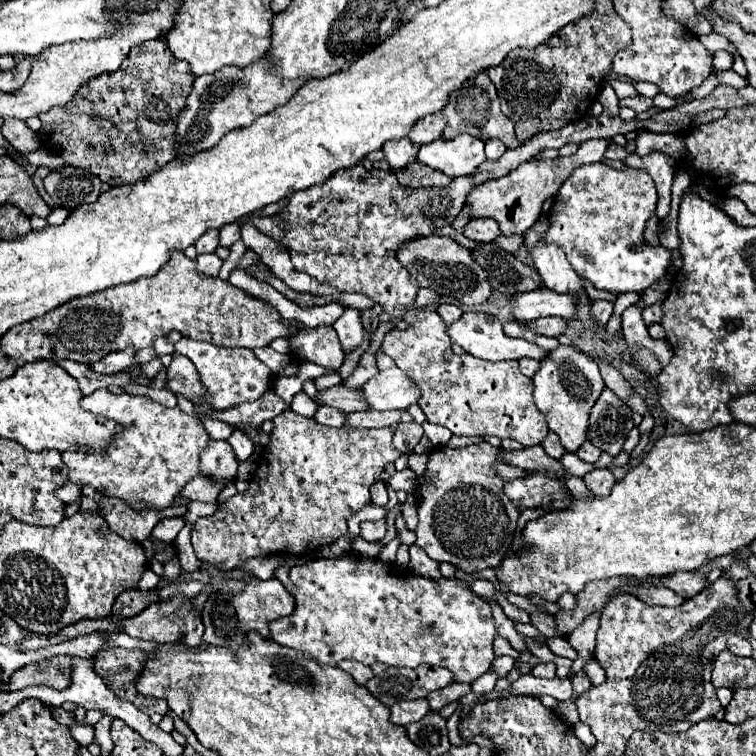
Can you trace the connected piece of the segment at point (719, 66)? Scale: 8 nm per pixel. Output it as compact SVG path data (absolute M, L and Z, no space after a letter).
M715 52L713 54L713 64L715 70L731 70L733 68L733 56L729 52Z

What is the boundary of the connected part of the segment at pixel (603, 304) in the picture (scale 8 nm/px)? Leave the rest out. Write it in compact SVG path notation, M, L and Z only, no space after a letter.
M593 300L593 314L601 324L607 324L613 314L613 302L607 300Z

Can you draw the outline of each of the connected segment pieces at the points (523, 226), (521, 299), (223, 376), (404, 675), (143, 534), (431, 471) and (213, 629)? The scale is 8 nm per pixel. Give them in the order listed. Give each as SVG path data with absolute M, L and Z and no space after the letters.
M585 140L573 156L555 160L533 158L529 162L523 162L519 168L511 170L505 178L489 180L481 186L475 186L467 198L467 204L471 206L471 218L493 218L499 222L503 234L525 234L525 230L529 230L537 222L543 202L557 194L561 184L573 174L575 168L601 162L605 148L607 140Z
M549 288L517 294L509 300L511 312L517 322L531 322L543 316L575 318L575 302L571 294L557 294Z
M181 338L175 344L175 352L187 356L197 366L201 382L213 394L211 404L217 410L225 410L225 408L237 406L241 402L257 400L265 390L273 388L273 384L275 384L275 376L271 374L271 370L263 362L259 362L255 358L253 350L249 350L249 348L219 348L209 342Z
M419 666L415 670L411 668L389 668L391 672L385 672L385 674L379 674L379 676L373 676L365 688L379 700L383 702L385 706L393 706L401 700L417 700L417 698L425 698L429 692L433 690L441 690L445 688L447 684L451 684L451 674L449 670L443 670L443 668L433 668L433 666Z
M101 494L101 498L97 500L97 506L99 506L101 516L111 526L111 530L115 530L121 538L131 540L131 542L147 540L159 520L167 516L181 516L187 512L187 506L177 504L177 502L173 502L171 506L163 510L157 510L157 508L137 510L133 508L133 504L115 496L105 496L105 494Z
M487 442L455 450L441 446L429 452L429 462L423 476L425 488L421 492L419 504L419 524L415 528L417 534L415 546L425 550L429 558L437 562L449 562L463 572L479 572L483 568L497 568L501 564L507 550L511 548L519 510L509 502L509 498L505 498L503 480L493 470L497 456L499 448L493 448Z
M255 576L245 580L245 590L241 594L211 594L203 608L203 624L205 634L203 642L209 646L225 646L231 650L239 650L245 646L247 634L257 632L261 638L269 638L269 622L289 616L295 610L295 598L285 590L285 586L277 578L259 580Z

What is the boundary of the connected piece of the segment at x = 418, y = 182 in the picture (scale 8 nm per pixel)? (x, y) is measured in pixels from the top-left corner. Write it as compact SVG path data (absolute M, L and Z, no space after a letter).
M411 162L405 170L397 172L397 180L405 188L419 188L419 186L445 186L451 182L449 176L433 170L429 166L421 166L419 162Z

